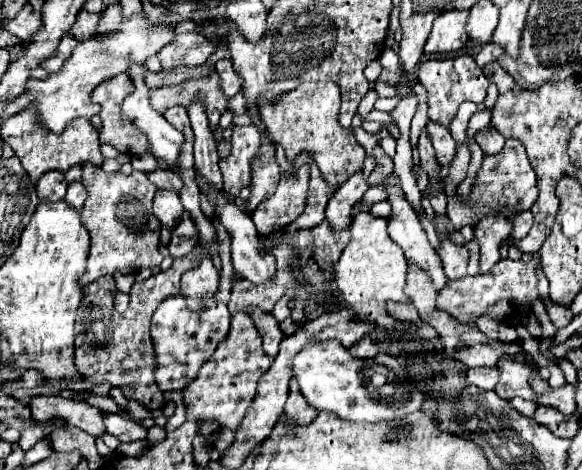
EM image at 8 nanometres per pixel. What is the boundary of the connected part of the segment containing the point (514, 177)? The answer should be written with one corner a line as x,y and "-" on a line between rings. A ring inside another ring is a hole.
508,139
504,149
498,155
486,155
482,169
476,175
472,193
468,201
462,201
460,197
454,197
448,203
448,219
454,223
456,229
464,225
478,223
484,215
494,211
526,211
534,205
538,199
538,185
536,185
536,173
532,171
532,165
526,157
524,145
516,139

